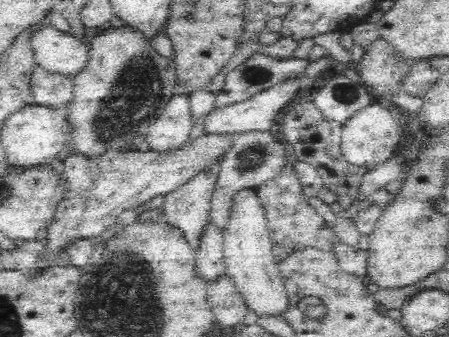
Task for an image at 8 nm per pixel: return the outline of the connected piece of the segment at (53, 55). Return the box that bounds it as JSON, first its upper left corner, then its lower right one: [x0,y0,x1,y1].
[32,26,90,77]

